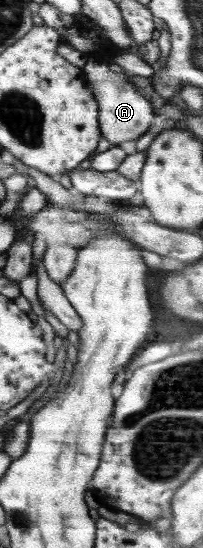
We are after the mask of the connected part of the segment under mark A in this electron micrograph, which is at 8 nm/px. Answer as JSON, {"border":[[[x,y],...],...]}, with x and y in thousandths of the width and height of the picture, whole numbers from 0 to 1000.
{"border":[[[433,106],[409,130],[443,146],[443,157],[483,179],[483,193],[498,195],[498,235],[522,265],[591,265],[626,255],[675,255],[695,246],[739,237],[759,215],[759,197],[739,177],[719,175],[650,148],[601,131],[547,131],[532,113],[468,113]]]}

